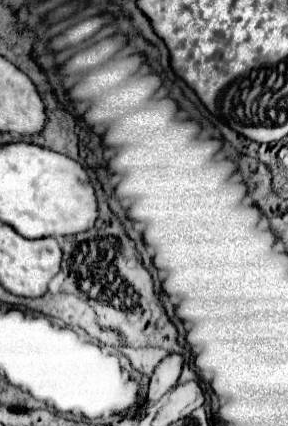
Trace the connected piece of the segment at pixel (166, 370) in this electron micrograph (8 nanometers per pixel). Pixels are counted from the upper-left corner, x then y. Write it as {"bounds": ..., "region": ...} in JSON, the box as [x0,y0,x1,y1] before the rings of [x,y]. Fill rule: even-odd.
{"bounds":[147,355,183,393],"region":[[[167,355],[157,371],[151,375],[151,383],[149,383],[149,389],[147,393],[167,393],[175,381],[179,379],[179,373],[181,373],[181,365],[183,365],[183,357],[181,355]]]}

